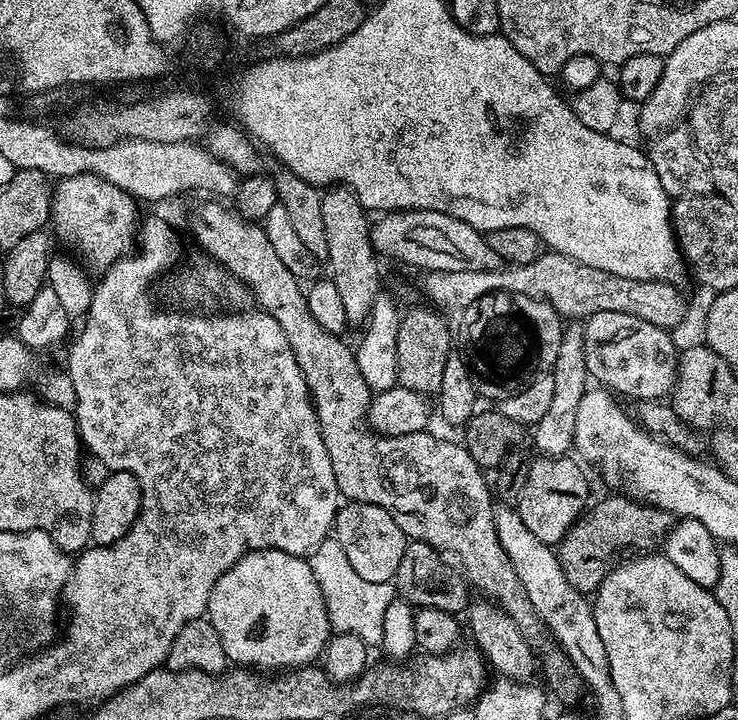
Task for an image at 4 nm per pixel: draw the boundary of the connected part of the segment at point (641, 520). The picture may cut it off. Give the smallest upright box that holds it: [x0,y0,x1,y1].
[558,494,674,594]

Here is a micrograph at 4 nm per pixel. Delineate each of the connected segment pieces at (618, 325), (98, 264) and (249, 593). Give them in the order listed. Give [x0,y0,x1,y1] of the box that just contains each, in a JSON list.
[[586,312,678,402],[50,172,142,274],[206,548,333,670]]

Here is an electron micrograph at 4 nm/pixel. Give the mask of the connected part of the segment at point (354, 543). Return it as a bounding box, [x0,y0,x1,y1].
[334,503,406,582]

